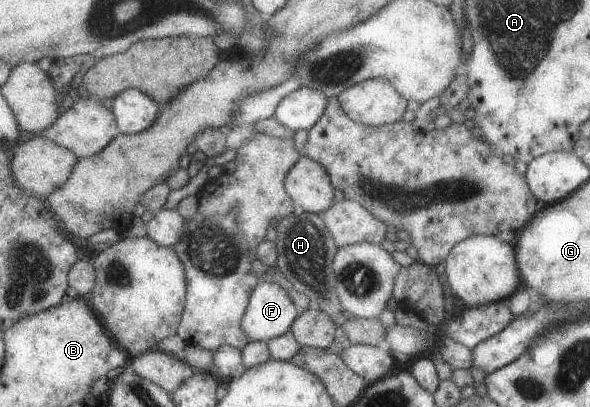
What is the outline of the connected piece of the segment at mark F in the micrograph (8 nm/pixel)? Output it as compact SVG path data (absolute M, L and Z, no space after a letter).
M262 282L251 296L242 330L250 342L272 344L284 339L300 316L290 294L280 284Z

